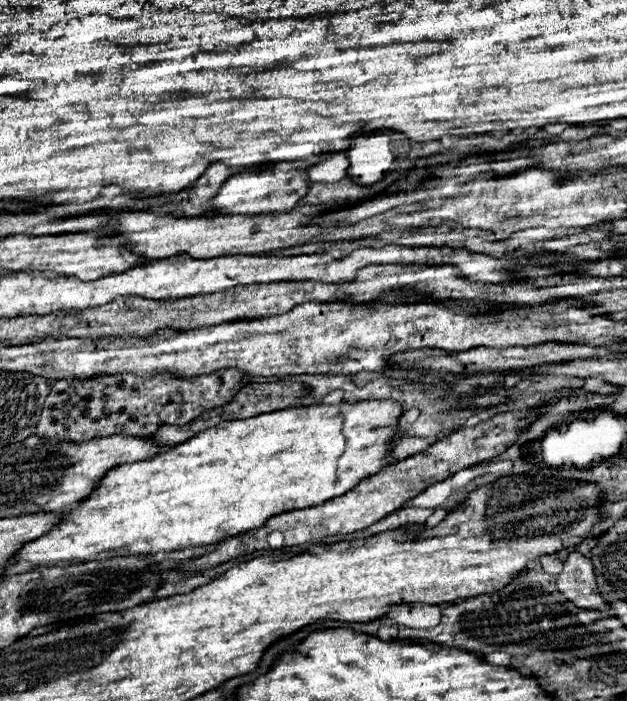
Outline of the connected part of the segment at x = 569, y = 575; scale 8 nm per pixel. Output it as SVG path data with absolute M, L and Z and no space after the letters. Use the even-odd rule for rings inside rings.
M572 551L562 565L564 569L558 573L556 589L580 609L606 609L606 600L596 593L596 577L590 559Z

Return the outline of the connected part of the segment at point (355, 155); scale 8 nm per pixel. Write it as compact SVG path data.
M396 131L373 132L370 134L362 134L355 138L355 143L347 151L349 159L348 177L359 185L371 186L382 180L390 171L390 155L385 155L385 145L389 146L390 142L395 140L403 140L404 134Z

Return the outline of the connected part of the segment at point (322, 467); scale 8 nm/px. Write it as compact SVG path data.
M358 401L292 407L262 413L252 419L222 421L204 433L196 433L190 441L168 447L156 457L110 469L94 487L90 497L64 513L62 521L48 533L24 543L10 563L26 559L36 567L46 567L72 561L102 561L120 555L148 555L202 547L220 543L226 537L244 535L262 527L272 515L314 507L342 495L364 477L370 477L388 465L388 443L396 437L400 413L402 407L396 401Z

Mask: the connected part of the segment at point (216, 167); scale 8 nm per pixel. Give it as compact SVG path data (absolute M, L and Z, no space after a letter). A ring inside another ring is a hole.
M216 161L216 163L212 163L208 169L206 169L206 173L196 181L198 185L206 185L206 183L224 183L224 179L228 179L232 175L232 171L224 165L224 163L220 163L220 161Z

